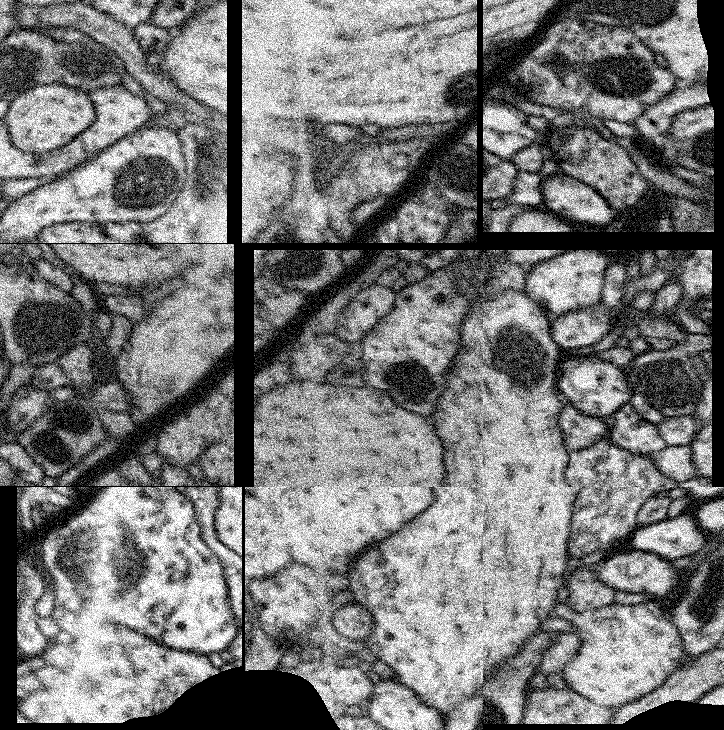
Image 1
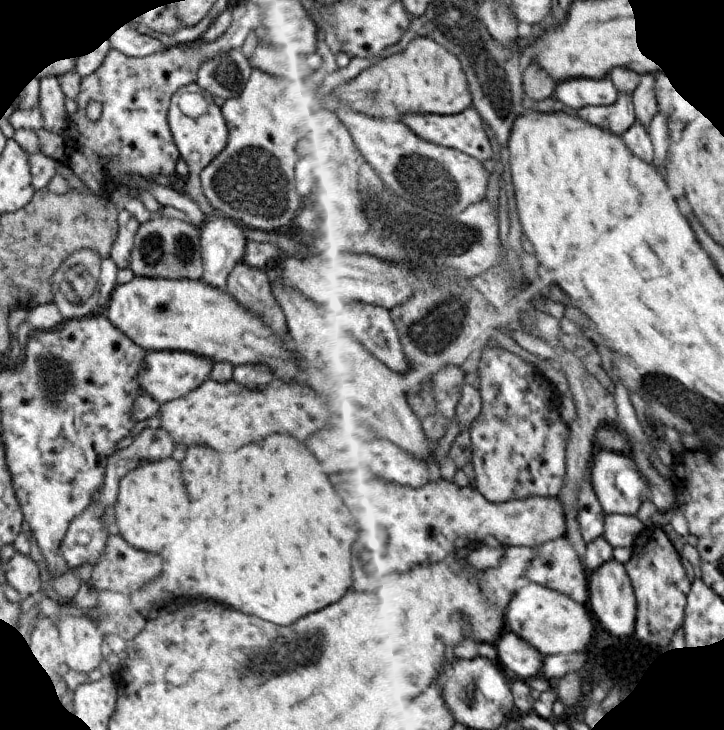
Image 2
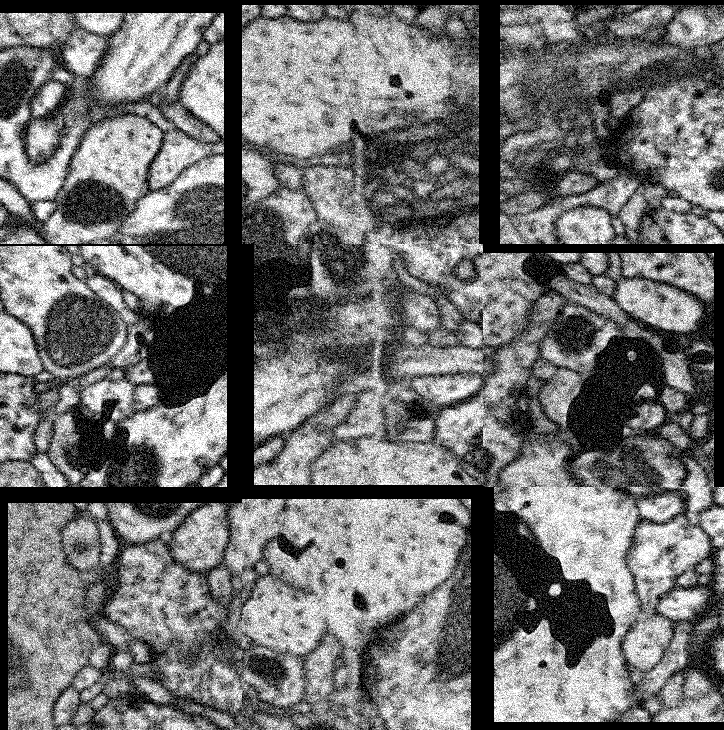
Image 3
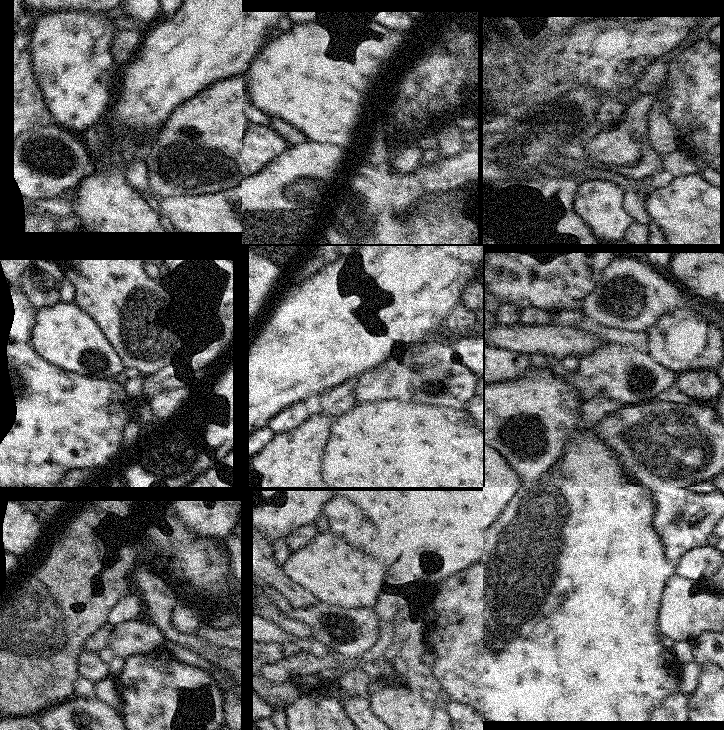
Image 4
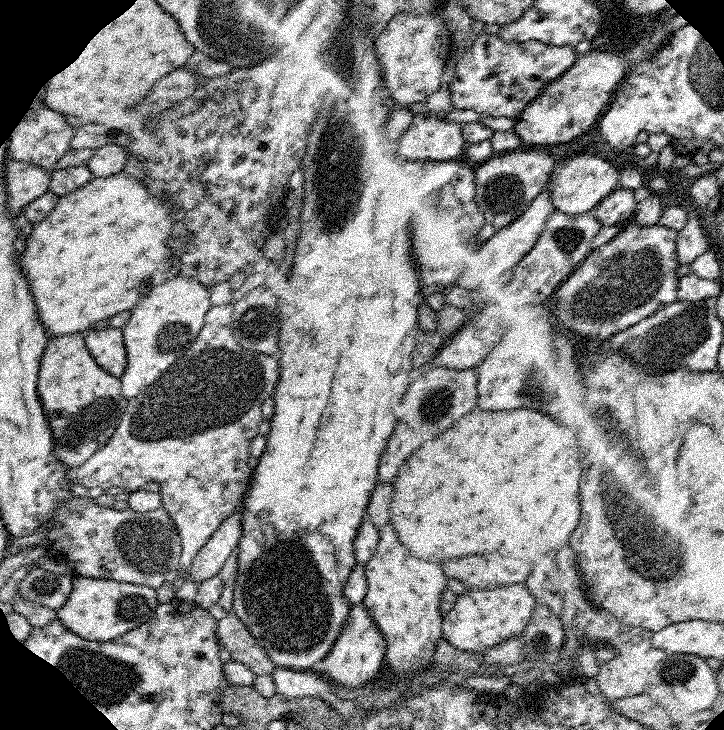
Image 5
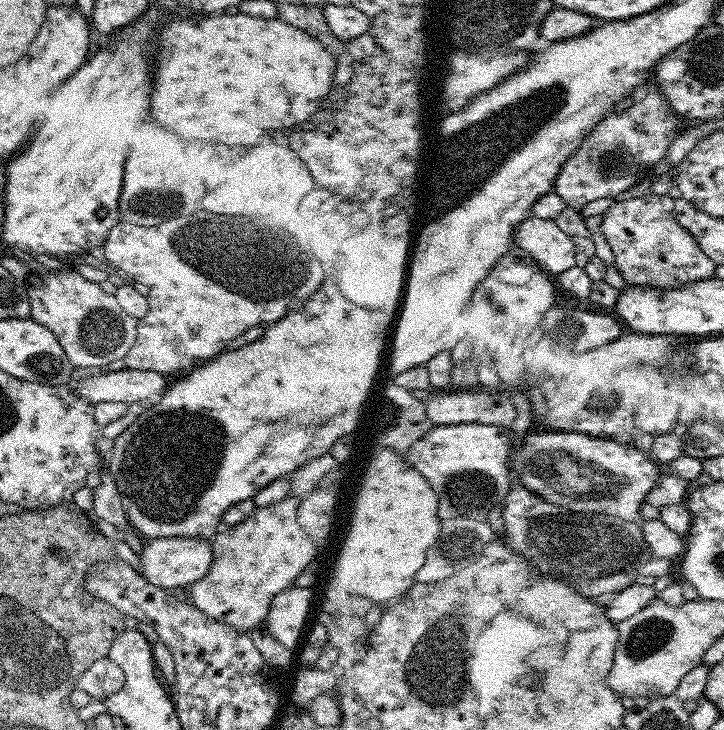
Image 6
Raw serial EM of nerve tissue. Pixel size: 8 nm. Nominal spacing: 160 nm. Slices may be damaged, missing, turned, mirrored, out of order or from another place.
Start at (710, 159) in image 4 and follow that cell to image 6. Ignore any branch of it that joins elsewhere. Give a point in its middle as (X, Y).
(704, 177)

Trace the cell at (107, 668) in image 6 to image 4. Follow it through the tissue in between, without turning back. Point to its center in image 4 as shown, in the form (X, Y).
(135, 638)

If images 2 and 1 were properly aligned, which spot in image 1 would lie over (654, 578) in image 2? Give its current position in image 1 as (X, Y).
(589, 158)

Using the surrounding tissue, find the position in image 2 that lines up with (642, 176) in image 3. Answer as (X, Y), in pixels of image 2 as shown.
(688, 502)

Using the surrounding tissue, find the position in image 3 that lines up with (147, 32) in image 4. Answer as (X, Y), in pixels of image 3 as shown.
(55, 80)

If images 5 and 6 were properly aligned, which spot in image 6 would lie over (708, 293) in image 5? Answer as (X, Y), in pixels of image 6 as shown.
(665, 542)

